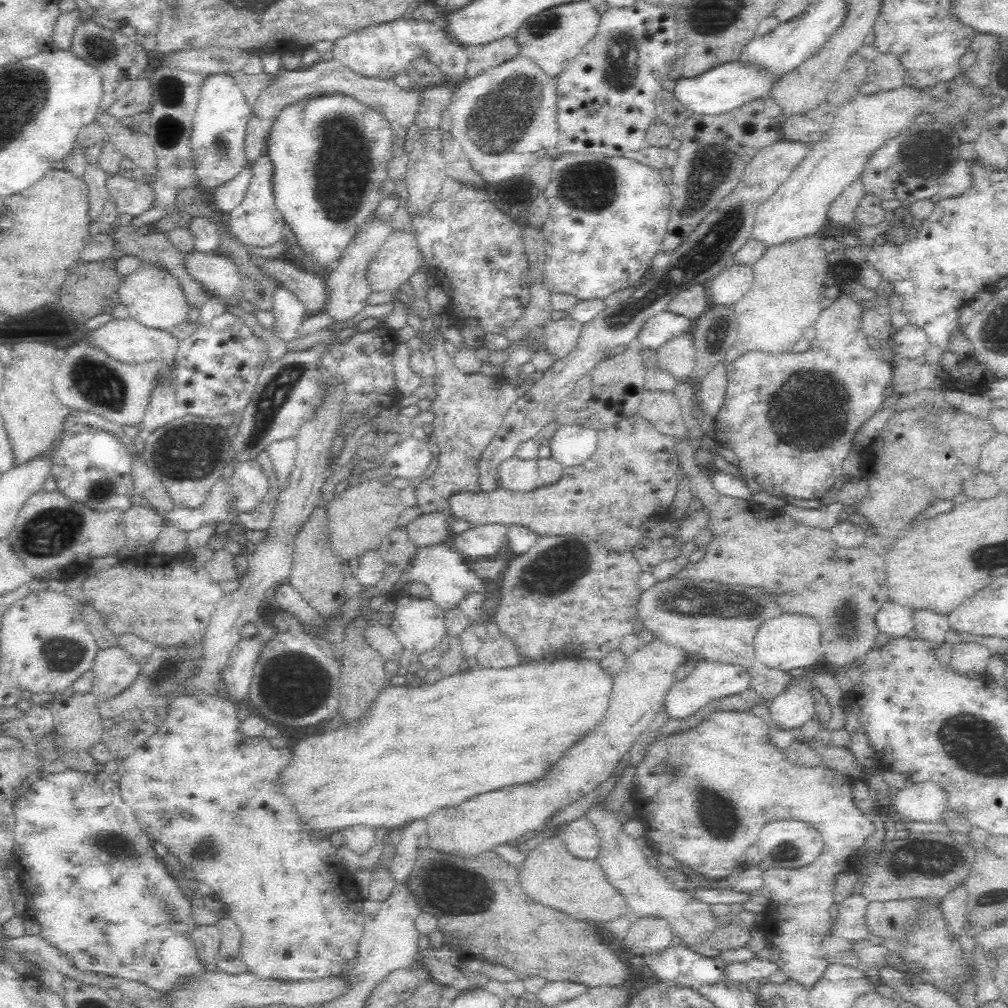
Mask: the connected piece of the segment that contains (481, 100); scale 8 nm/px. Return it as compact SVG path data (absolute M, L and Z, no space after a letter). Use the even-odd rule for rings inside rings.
M519 54L474 78L464 77L457 82L448 108L447 119L451 122L452 138L470 158L474 170L484 174L484 170L490 168L494 180L504 180L506 170L498 168L502 164L500 156L504 152L528 152L522 150L526 148L528 140L524 140L524 146L520 146L518 142L522 142L522 138L528 136L526 132L532 122L534 126L538 126L534 134L538 132L538 138L544 138L544 150L556 148L558 133L556 132L556 105L554 105L555 81L554 78L548 77L536 63L528 60L528 57ZM484 110L506 110L506 112L484 112ZM500 172L504 172L502 174L504 178L496 178L496 174Z

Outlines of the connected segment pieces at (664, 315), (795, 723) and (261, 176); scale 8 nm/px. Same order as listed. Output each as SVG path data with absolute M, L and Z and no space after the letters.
M664 310L651 316L644 323L639 334L639 342L651 355L672 338L684 336L692 328L692 324L693 319L689 316Z
M792 683L770 702L767 708L771 728L790 730L812 723L815 709L807 684Z
M266 152L253 162L254 178L248 187L248 194L244 197L242 206L238 206L227 218L230 224L230 231L238 237L240 242L254 248L268 248L284 238L284 231L287 223L283 215L275 206L273 176L275 164L272 157Z

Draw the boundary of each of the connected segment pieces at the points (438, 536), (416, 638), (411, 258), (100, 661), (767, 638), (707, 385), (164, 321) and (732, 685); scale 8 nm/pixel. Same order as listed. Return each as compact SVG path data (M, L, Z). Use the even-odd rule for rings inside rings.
M422 513L405 526L412 544L419 549L446 543L453 531L453 521L442 513Z
M413 591L408 596L392 597L396 606L392 632L404 650L415 655L434 649L445 636L445 611L429 598L417 598Z
M394 230L368 266L371 289L394 293L424 267L423 252L414 232Z
M122 646L109 647L97 654L91 693L99 701L110 701L139 678L140 668L134 657Z
M778 614L774 618L764 620L757 630L758 632L753 636L753 647L754 655L760 665L784 671L798 668L808 670L808 666L814 666L822 660L820 628L808 616Z
M715 366L704 378L696 392L695 403L704 413L716 417L722 408L727 391L726 366Z
M140 259L140 266L132 274L121 277L116 292L119 302L126 306L129 316L136 318L138 322L144 322L146 326L171 329L187 319L190 308L187 294L176 276L168 271L168 267L160 267L160 264Z
M700 661L696 665L696 670L683 680L675 681L668 694L666 694L666 706L668 713L673 718L683 718L692 715L701 707L708 707L712 700L739 694L751 688L752 676L747 668L736 664L728 664L716 661Z

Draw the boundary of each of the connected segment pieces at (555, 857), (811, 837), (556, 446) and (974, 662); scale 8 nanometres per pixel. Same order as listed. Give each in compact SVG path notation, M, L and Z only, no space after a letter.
M558 836L543 839L538 847L529 852L522 864L522 878L526 878L524 890L532 894L536 902L558 908L580 920L610 922L629 913L629 906L624 895L607 879L607 875L595 860L578 858L568 852Z
M778 820L778 822L764 824L762 832L758 833L753 856L767 859L772 867L799 869L812 864L822 850L824 850L822 836L810 824L804 824L798 820Z
M578 424L560 425L547 445L551 450L550 458L565 467L576 466L586 462L596 450L597 431Z
M963 642L952 646L950 668L965 672L987 671L987 662L992 656L990 650L976 642Z

